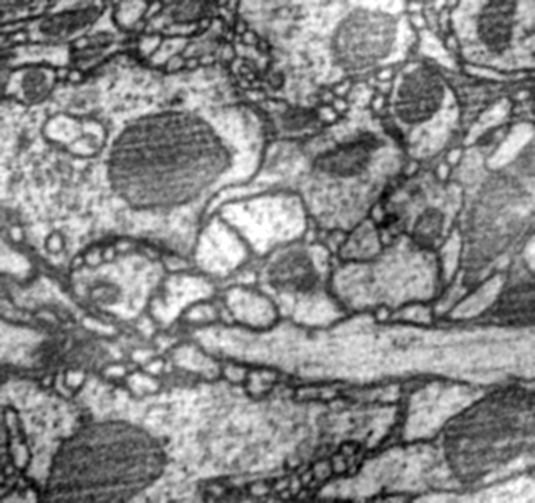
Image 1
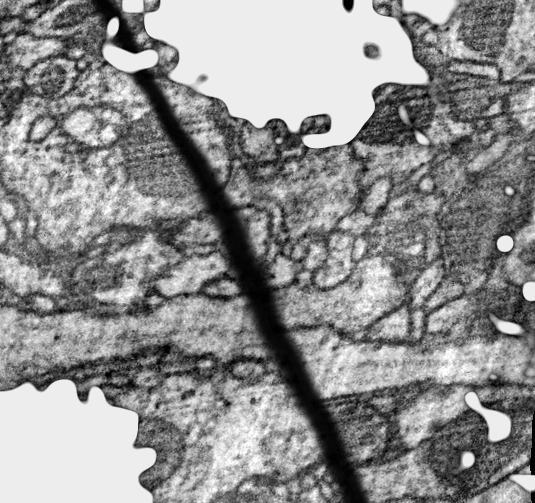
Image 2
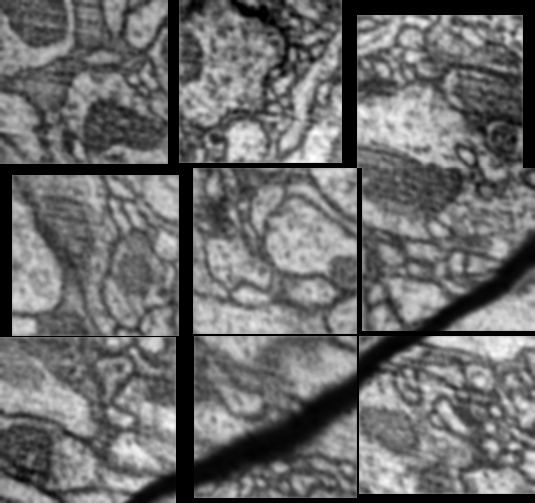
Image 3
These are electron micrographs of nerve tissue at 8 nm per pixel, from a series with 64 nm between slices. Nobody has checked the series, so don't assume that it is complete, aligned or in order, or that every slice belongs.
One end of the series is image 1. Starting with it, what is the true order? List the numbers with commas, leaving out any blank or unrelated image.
1, 2, 3

